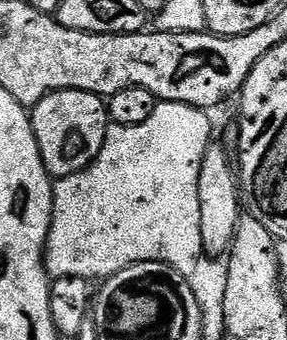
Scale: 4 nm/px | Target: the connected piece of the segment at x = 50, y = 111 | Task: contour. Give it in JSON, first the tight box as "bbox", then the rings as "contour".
{"bbox":[30,91,108,180],"contour":[[[52,91],[32,108],[30,124],[34,130],[36,145],[40,149],[40,157],[46,166],[46,172],[55,180],[60,180],[72,173],[80,173],[97,157],[100,149],[104,149],[108,126],[108,103],[103,96],[93,95],[87,91]]]}

